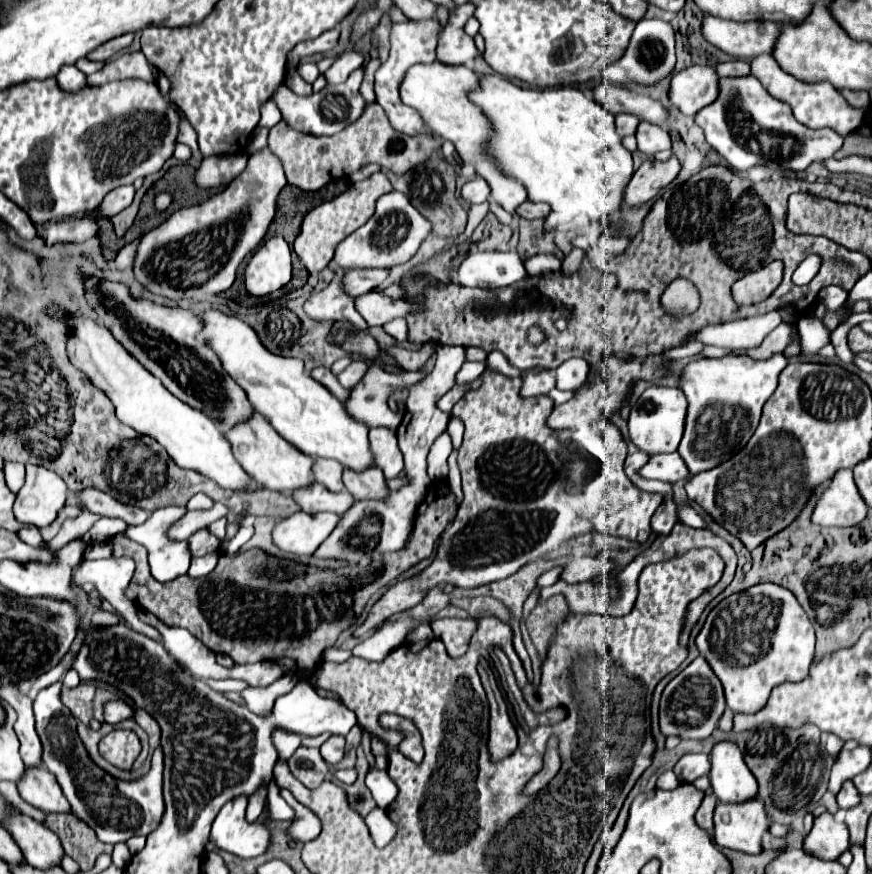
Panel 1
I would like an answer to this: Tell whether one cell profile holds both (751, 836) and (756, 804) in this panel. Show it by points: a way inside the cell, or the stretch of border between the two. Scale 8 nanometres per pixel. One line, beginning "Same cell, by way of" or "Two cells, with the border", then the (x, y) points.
Same cell, by way of (750, 835)

